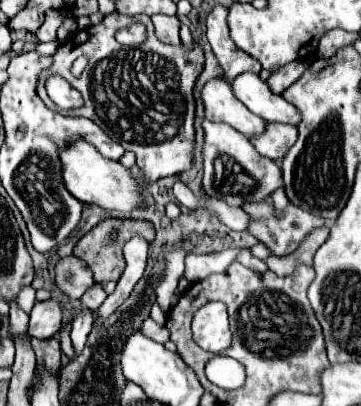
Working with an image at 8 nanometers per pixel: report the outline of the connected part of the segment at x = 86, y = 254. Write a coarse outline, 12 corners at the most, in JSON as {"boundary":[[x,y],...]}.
{"boundary":[[145,220],[99,222],[73,254],[89,264],[95,282],[117,282],[123,244],[137,234],[151,242]]}

